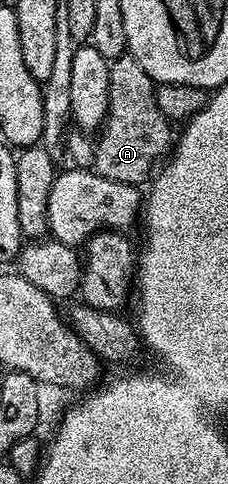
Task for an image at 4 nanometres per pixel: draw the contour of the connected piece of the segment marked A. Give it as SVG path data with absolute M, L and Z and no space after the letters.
M130 53L110 60L109 105L107 119L94 140L93 169L109 181L125 181L143 185L154 176L157 168L173 150L172 120L157 109L156 82L137 65Z

